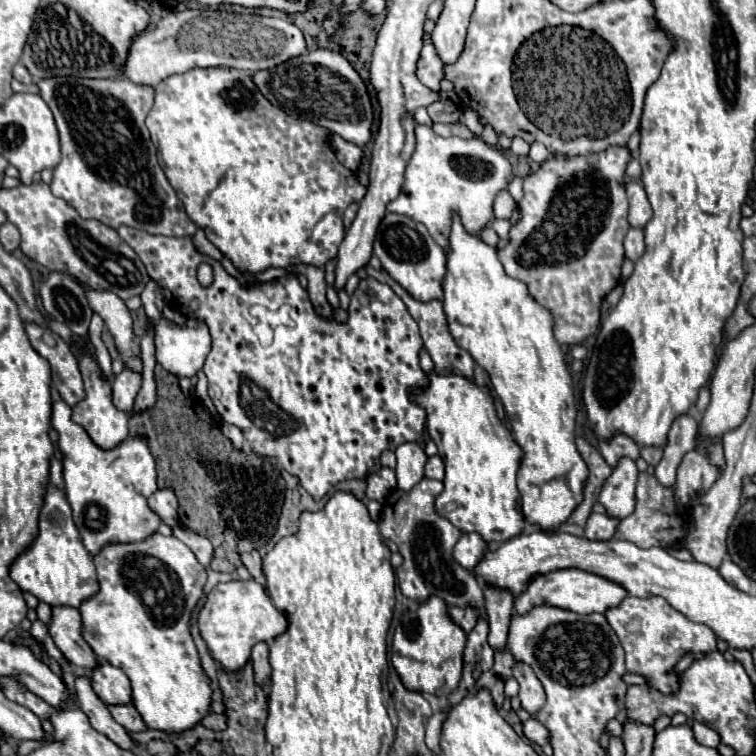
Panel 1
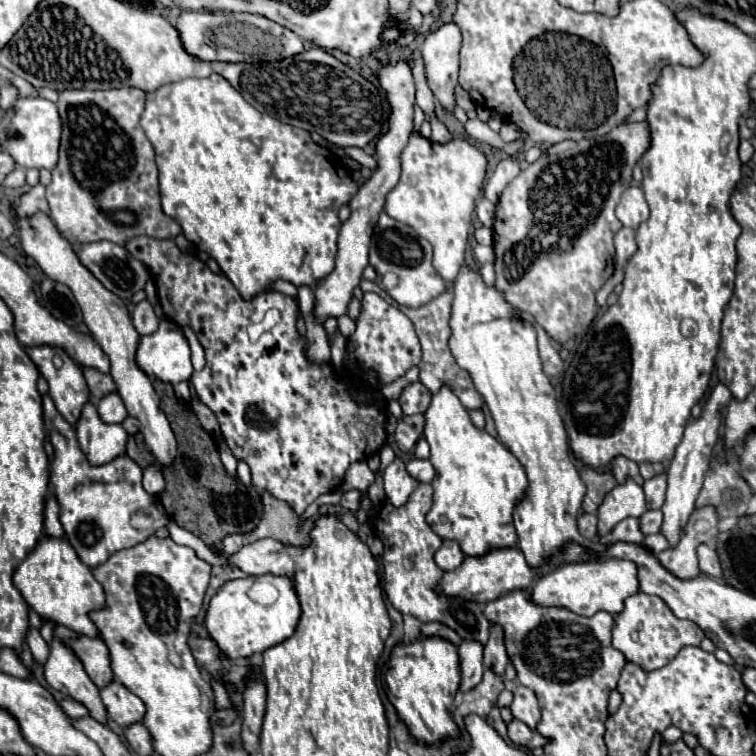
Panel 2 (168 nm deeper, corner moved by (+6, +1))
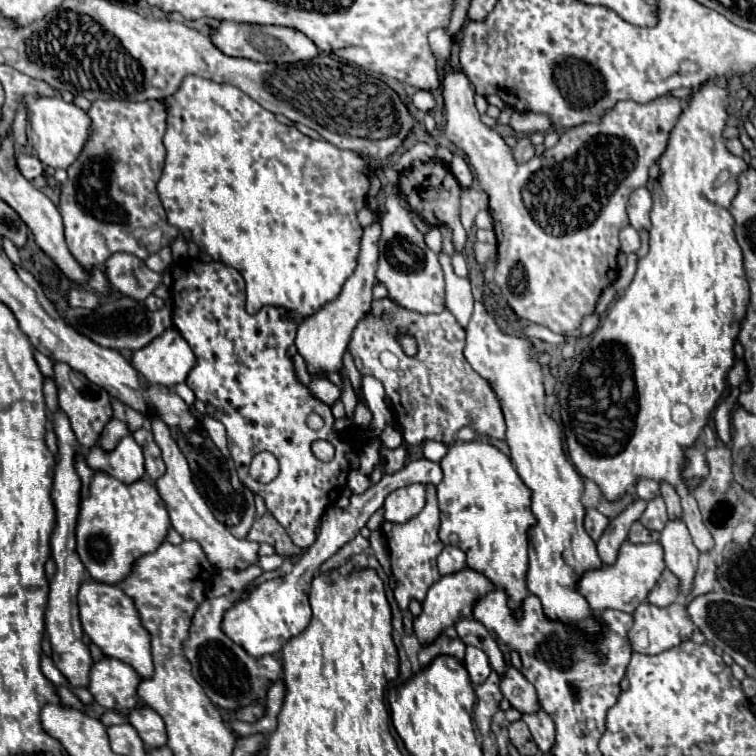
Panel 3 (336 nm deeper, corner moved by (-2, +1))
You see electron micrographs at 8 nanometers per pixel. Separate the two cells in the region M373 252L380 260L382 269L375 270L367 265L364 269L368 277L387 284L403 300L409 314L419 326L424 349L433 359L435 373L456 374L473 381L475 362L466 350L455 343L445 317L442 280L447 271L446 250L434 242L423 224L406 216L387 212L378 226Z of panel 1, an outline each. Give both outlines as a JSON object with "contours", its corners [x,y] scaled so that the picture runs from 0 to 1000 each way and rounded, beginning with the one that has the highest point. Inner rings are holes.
{"contours":[[[[509,282],[500,299],[493,333],[503,344],[505,356],[549,397],[567,399],[586,394],[585,370],[591,358],[590,331],[574,320],[560,296],[529,283]]],[[[485,351],[481,356],[484,357],[487,366],[493,366],[505,376],[512,376],[512,378],[515,378],[517,384],[533,397],[541,415],[544,415],[544,419],[548,421],[554,431],[556,444],[561,452],[561,462],[563,462],[563,466],[567,466],[567,471],[573,475],[575,493],[582,496],[603,495],[606,497],[612,497],[612,500],[618,500],[619,504],[626,504],[626,484],[628,484],[628,479],[616,463],[612,463],[612,460],[602,454],[601,446],[598,446],[594,438],[585,396],[554,399],[544,393],[544,389],[537,386],[526,373],[522,373],[509,357],[496,357],[491,351]]]]}

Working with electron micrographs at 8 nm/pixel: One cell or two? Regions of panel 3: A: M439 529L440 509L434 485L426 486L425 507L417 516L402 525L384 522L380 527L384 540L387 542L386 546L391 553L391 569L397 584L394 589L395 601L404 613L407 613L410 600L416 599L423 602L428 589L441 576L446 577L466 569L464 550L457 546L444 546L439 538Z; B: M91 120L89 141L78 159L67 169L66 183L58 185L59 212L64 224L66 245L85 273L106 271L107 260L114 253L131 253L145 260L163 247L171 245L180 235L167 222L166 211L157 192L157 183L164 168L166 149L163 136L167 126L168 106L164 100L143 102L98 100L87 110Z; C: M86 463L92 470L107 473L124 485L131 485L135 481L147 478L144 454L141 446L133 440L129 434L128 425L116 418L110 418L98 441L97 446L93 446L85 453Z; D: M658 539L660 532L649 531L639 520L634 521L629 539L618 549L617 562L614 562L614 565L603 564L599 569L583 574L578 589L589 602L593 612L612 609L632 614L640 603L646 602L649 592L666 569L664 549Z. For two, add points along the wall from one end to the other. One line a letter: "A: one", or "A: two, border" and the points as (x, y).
A: two, border (444, 546), (435, 560), (436, 569), (441, 575)
B: one
C: two, border (130, 434), (124, 436), (111, 450), (103, 449), (97, 444)
D: two, border (628, 539), (634, 543), (657, 542)

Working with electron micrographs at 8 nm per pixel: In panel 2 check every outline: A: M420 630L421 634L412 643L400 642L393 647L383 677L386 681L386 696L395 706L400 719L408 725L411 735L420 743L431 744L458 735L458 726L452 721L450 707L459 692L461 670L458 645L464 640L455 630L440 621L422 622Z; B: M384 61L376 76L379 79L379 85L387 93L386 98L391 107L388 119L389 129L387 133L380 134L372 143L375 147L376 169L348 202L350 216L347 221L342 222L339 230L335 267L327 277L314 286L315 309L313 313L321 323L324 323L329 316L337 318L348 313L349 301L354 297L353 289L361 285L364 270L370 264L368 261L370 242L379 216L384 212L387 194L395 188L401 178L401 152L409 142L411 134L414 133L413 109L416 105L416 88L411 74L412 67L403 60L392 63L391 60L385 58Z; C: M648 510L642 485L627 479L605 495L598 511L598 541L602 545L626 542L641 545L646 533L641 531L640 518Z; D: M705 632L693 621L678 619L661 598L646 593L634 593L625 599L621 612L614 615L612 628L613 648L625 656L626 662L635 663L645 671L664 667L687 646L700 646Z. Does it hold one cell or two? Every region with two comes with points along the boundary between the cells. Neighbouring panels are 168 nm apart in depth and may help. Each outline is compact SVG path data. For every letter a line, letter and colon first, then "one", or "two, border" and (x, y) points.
A: two, border (421, 634), (443, 636), (457, 646)
B: one
C: two, border (639, 518), (627, 516), (604, 535), (598, 536)
D: one

